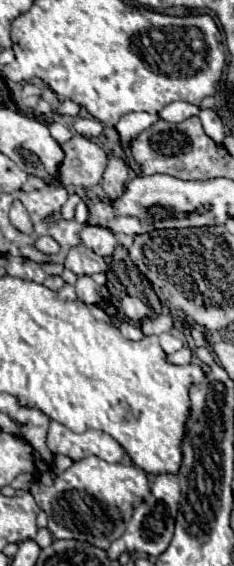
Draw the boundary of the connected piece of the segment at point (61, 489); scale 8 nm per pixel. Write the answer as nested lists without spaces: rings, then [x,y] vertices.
[[[87,456],[59,474],[49,492],[53,494],[39,494],[41,502],[37,504],[49,516],[47,530],[53,538],[73,538],[107,550],[127,528],[135,502],[143,500],[143,494],[149,492],[149,480],[137,466],[109,464],[97,456]]]

